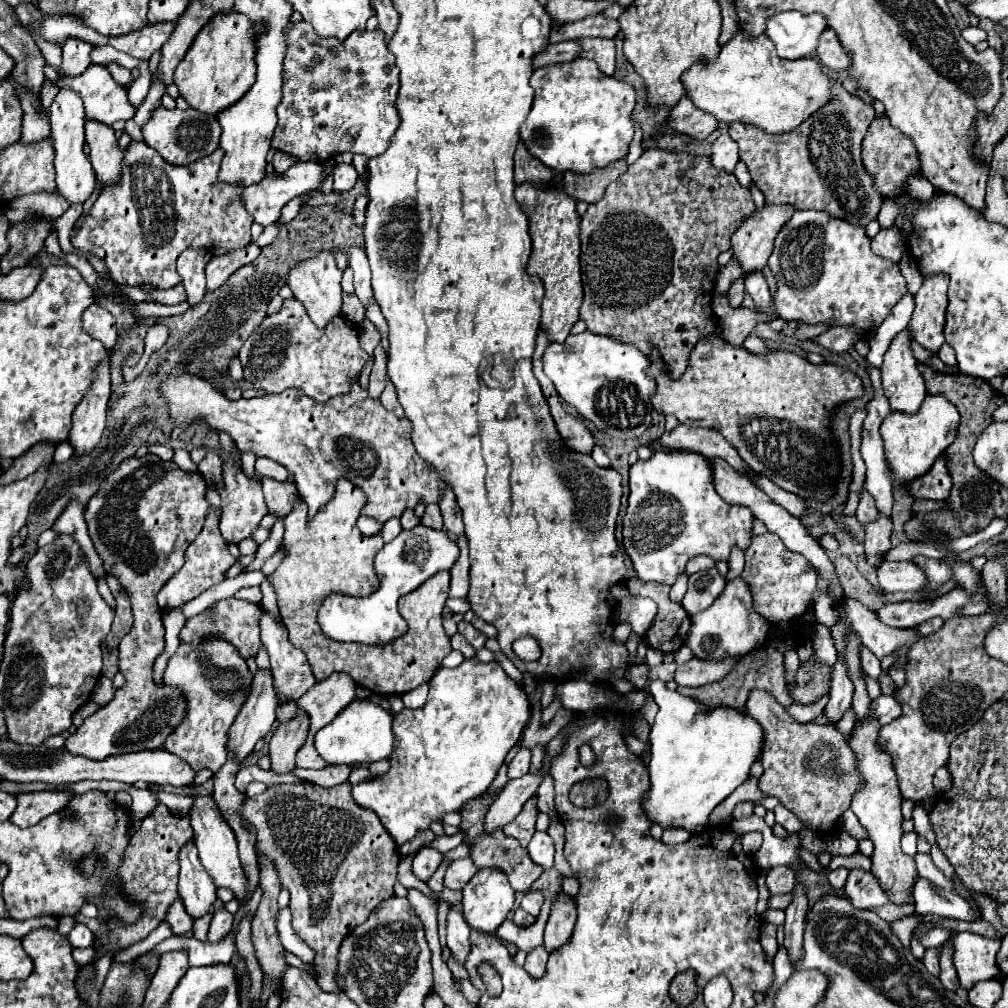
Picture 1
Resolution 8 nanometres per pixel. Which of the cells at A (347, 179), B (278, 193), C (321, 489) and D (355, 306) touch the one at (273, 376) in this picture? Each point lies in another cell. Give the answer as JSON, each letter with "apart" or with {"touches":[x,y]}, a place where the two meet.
{"A":"apart","B":"apart","C":{"touches":[310,396]},"D":{"touches":[348,320]}}

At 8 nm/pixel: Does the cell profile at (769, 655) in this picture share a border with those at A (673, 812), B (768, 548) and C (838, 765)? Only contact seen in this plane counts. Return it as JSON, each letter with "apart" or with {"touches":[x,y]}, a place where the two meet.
{"A":{"touches":[709,707]},"B":{"touches":[787,620]},"C":{"touches":[767,692]}}

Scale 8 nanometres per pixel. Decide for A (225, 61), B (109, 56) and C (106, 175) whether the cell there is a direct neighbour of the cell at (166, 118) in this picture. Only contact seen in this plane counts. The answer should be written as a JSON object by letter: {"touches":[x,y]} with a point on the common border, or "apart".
{"A":{"touches":[203,112]},"B":"apart","C":"apart"}

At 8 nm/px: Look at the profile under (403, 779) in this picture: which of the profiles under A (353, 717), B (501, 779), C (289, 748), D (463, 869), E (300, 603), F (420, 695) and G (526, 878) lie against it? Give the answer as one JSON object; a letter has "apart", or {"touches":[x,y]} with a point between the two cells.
{"A":{"touches":[394,735]},"B":{"touches":[495,775]},"C":"apart","D":"apart","E":{"touches":[434,674]},"F":{"touches":[424,704]},"G":{"touches":[472,798]}}

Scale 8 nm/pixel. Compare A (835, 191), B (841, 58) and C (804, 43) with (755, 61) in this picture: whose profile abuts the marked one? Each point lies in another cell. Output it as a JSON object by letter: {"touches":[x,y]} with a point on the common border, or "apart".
{"A":{"touches":[793,129]},"B":{"touches":[818,61]},"C":{"touches":[782,56]}}

